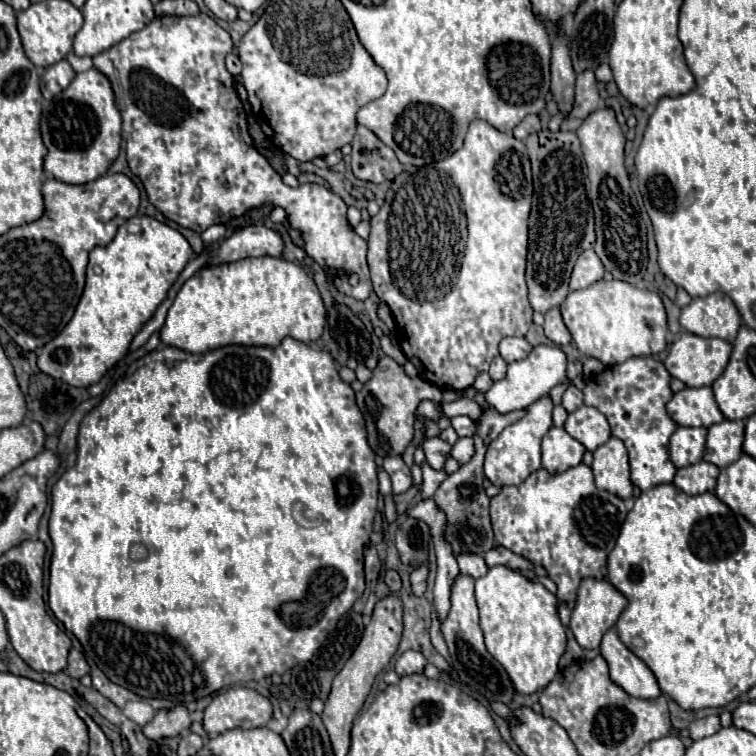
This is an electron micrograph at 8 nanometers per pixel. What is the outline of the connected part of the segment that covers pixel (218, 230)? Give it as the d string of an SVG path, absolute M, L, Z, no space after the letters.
M212 225L212 227L208 227L208 229L202 233L202 239L204 239L204 243L212 245L212 243L220 241L220 239L224 237L224 233L226 233L226 227L224 227L224 225Z

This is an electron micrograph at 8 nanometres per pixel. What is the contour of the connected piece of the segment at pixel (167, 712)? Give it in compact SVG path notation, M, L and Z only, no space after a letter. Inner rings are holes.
M182 705L174 709L162 709L156 713L156 717L142 729L148 739L164 739L164 737L176 737L184 729L190 727L190 711Z

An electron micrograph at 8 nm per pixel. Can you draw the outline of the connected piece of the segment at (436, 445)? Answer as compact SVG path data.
M426 437L422 443L422 449L426 453L426 463L436 469L442 471L444 469L444 461L450 455L450 445L446 441L442 441L440 437Z

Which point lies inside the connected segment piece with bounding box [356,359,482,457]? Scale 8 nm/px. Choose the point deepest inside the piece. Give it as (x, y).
(388, 401)

